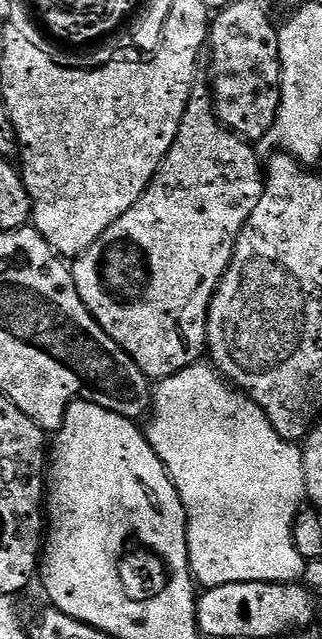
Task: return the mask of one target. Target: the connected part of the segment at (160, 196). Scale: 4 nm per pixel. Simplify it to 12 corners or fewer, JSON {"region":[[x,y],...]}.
{"region":[[194,85],[134,206],[72,263],[150,380],[206,357],[265,191]]}

